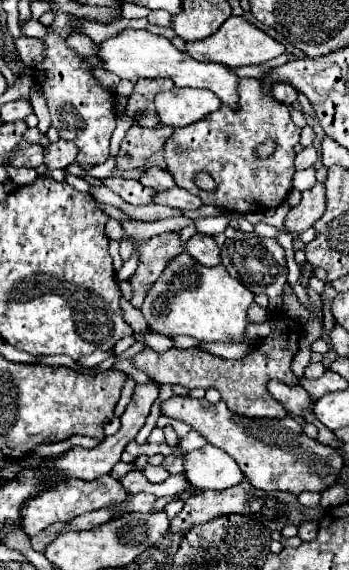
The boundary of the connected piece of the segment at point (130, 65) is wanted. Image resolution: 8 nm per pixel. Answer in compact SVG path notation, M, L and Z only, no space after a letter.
M126 28L122 32L114 34L112 38L106 38L94 46L96 46L96 56L104 64L104 70L108 70L120 78L128 78L132 82L136 82L138 78L170 78L176 86L206 88L206 90L214 92L228 106L238 104L238 94L236 94L238 76L236 74L232 74L222 64L198 62L198 60L190 58L186 52L176 50L168 38L162 38L148 30Z

